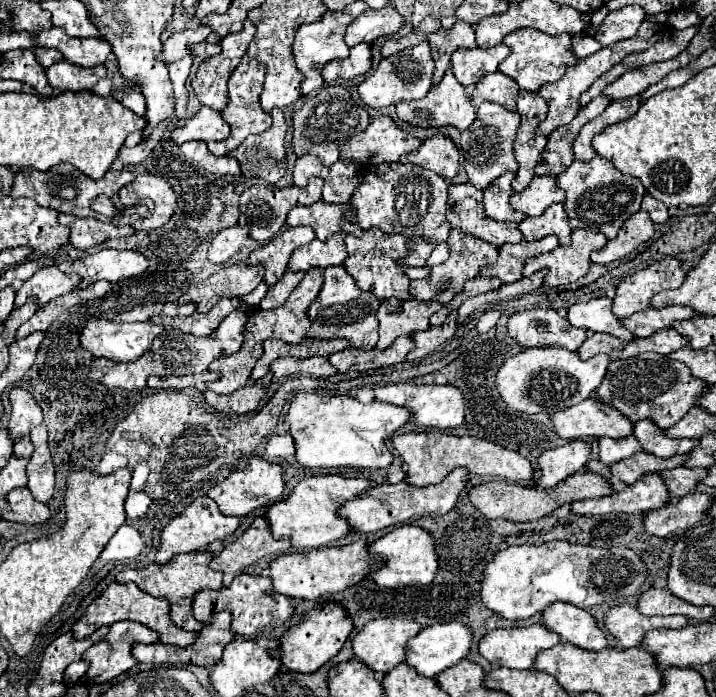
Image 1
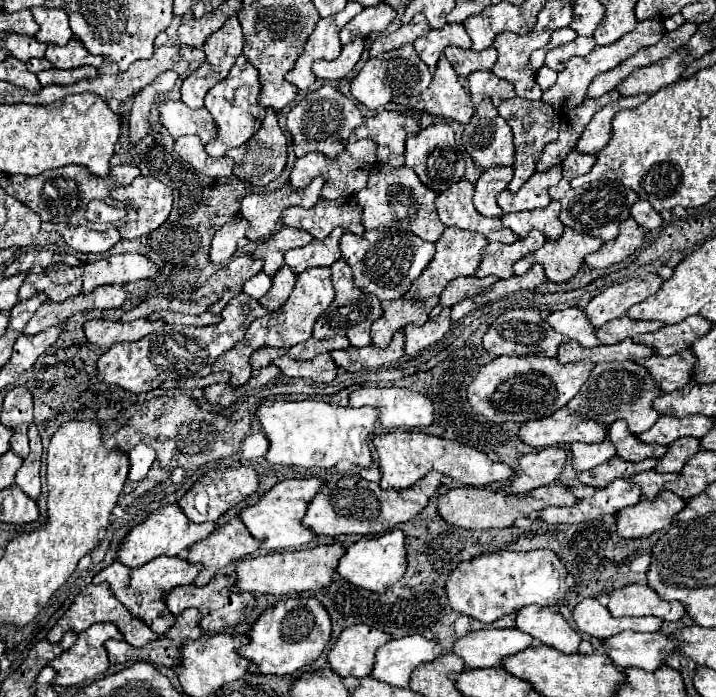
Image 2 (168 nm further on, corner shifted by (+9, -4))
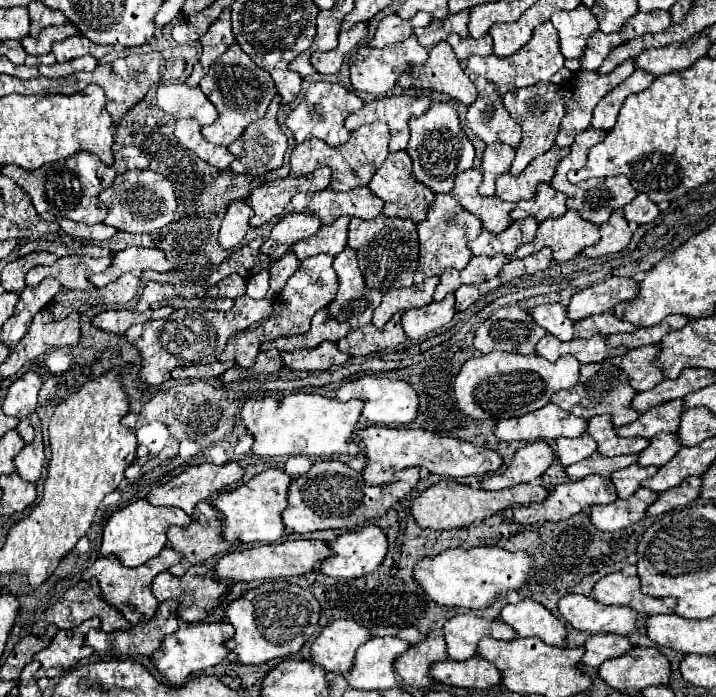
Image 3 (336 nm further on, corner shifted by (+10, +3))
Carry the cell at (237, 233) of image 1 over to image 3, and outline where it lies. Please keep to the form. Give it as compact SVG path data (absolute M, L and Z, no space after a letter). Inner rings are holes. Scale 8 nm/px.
M238 200L238 202L232 202L228 206L228 212L226 212L224 220L222 220L220 236L218 236L218 242L220 242L220 246L224 250L234 248L246 236L250 218L252 218L252 210L250 210L248 202Z

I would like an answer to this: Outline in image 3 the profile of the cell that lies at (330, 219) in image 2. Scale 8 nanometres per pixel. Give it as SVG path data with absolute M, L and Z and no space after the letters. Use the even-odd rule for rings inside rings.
M358 186L350 192L334 192L332 188L314 194L296 194L290 200L292 212L314 214L324 226L334 224L338 216L358 216L372 220L382 214L382 200L366 186Z

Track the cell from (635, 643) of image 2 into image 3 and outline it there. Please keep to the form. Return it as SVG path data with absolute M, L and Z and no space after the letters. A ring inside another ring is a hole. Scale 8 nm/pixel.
M594 634L584 642L586 654L582 662L590 668L598 668L602 662L610 658L618 658L622 654L628 654L634 644L628 640L628 636L616 636L616 634Z

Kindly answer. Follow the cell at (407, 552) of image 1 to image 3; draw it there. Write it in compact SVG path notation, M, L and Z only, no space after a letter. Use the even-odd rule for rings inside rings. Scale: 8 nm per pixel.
M364 526L360 530L338 536L334 542L330 542L330 548L334 552L334 556L328 558L326 562L322 562L320 572L326 576L332 576L332 578L350 580L350 578L360 578L360 576L372 574L380 568L380 564L384 562L384 558L388 554L388 538L380 526Z

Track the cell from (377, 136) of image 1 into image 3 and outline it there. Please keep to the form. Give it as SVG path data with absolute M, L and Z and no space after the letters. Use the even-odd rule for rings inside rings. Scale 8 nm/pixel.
M392 96L380 98L366 104L362 110L350 114L344 125L349 132L357 130L374 120L386 122L390 128L390 152L406 150L408 144L408 120L422 116L430 106L428 98L412 98L412 96Z

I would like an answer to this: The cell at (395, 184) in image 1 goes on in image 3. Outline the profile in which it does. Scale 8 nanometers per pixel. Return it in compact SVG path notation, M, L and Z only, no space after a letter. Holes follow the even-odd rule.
M394 152L388 154L388 158L384 160L384 164L378 168L378 172L372 176L368 188L372 190L372 194L376 194L378 198L384 200L384 208L382 214L384 216L392 216L392 218L402 218L402 220L412 220L412 222L424 222L430 204L436 198L436 192L430 190L428 186L424 186L422 182L418 182L412 174L412 160L406 152Z

